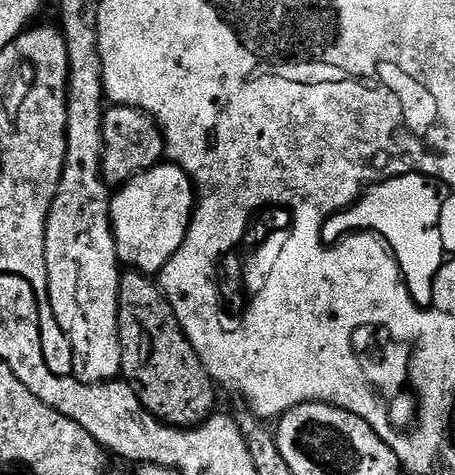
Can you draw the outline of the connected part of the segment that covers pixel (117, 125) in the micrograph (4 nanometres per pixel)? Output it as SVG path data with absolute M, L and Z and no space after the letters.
M111 105L103 112L103 160L100 170L103 171L104 183L118 189L137 177L143 171L156 166L165 155L165 135L158 122L148 112L139 111L134 105Z

